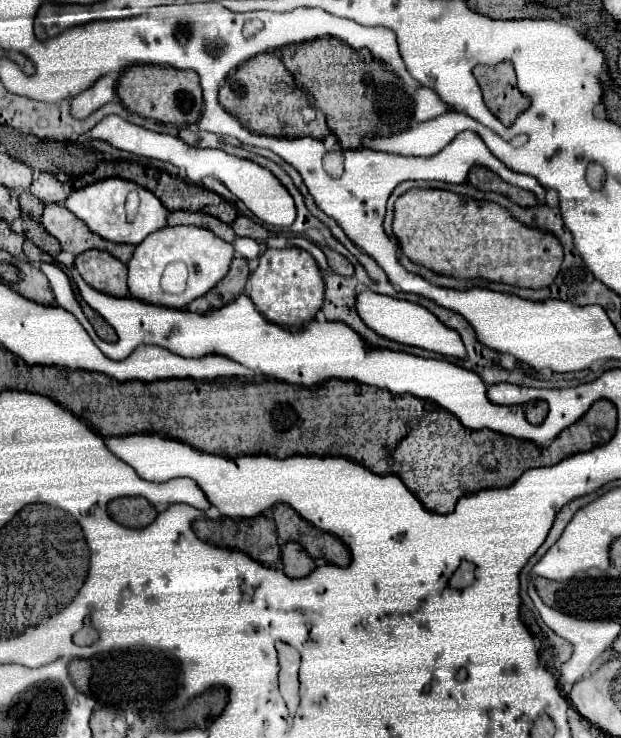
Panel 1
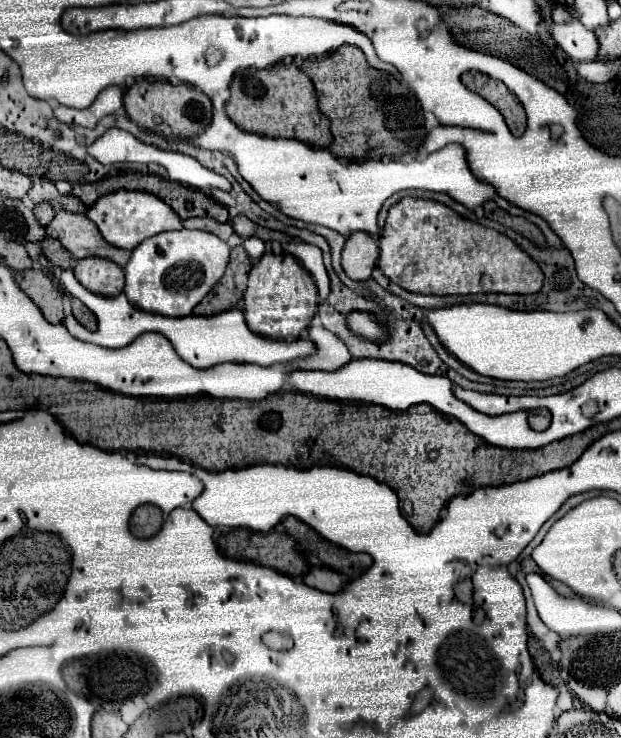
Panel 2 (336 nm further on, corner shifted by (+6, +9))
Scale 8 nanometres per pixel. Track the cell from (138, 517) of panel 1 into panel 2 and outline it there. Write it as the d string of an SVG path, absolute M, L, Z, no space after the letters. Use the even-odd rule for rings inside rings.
M140 505L130 517L130 531L136 537L152 537L162 527L162 511L156 505Z

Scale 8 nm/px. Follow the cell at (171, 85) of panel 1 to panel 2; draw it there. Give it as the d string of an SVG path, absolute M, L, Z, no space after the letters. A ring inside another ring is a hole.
M136 79L136 83L124 91L124 111L138 127L152 133L176 137L190 137L194 133L202 133L212 121L212 103L208 95L204 95L192 85L174 85L170 81Z

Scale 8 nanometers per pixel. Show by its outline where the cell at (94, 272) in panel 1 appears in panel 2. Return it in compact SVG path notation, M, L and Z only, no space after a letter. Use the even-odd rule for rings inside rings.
M84 257L74 263L76 279L98 295L118 295L124 289L124 271L110 259L104 257Z

